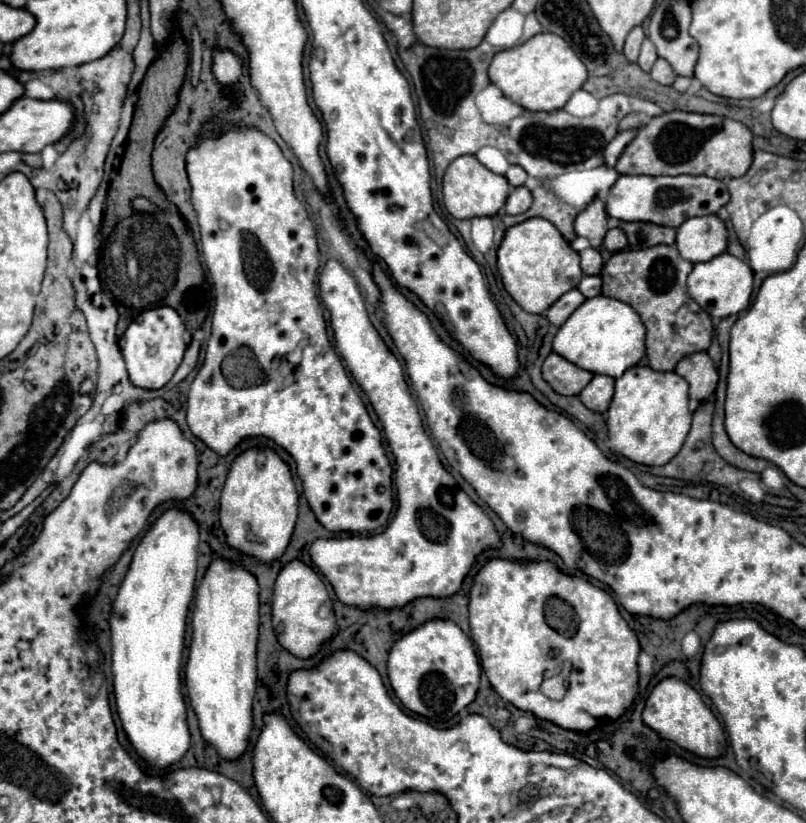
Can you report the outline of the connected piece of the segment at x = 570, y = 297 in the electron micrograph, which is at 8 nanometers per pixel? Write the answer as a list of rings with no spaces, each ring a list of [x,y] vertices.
[[[572,289],[572,291],[564,293],[544,315],[548,317],[548,321],[550,321],[552,325],[560,327],[584,301],[586,301],[586,297],[584,297],[580,291]]]

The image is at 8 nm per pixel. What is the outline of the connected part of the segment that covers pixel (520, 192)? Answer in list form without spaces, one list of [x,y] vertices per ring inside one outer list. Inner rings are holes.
[[[514,187],[506,199],[504,213],[518,215],[518,213],[524,213],[530,205],[532,205],[532,193],[526,187]]]

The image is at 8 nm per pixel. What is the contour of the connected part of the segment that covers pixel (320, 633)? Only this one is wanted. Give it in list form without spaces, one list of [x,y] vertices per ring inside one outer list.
[[[290,561],[278,575],[272,601],[272,627],[280,645],[298,659],[310,659],[336,635],[336,615],[326,585],[318,573],[302,561]]]

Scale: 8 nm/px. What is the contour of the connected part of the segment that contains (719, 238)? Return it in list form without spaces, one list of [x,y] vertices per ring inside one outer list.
[[[716,215],[692,217],[676,233],[676,247],[690,263],[710,261],[726,251],[726,225]]]

